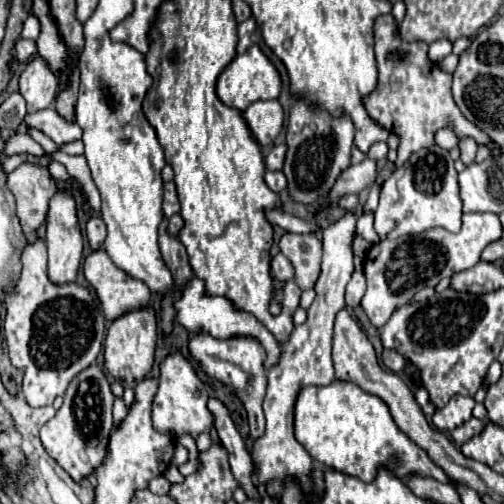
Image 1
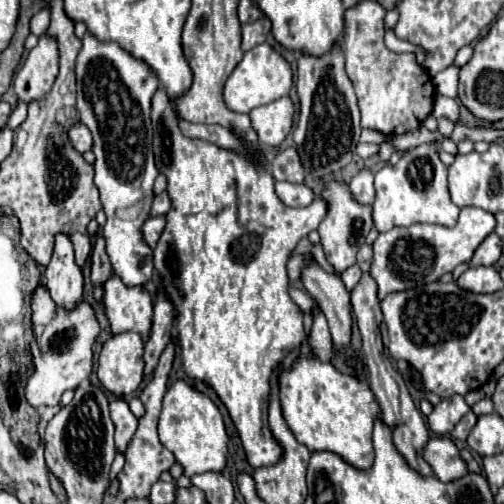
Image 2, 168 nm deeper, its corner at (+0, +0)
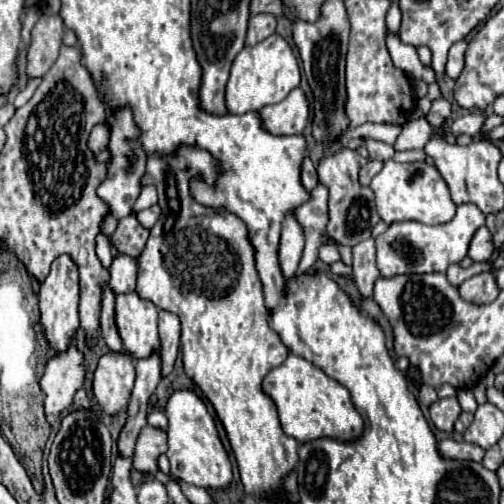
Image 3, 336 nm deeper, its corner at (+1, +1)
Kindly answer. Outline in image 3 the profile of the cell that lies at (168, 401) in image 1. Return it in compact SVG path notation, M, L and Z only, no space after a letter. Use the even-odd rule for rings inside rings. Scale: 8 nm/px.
M175 391L169 397L165 415L169 419L167 457L171 463L171 473L191 485L197 485L203 489L225 491L233 479L231 463L229 463L229 455L227 455L225 447L219 439L215 419L207 411L205 403L193 391Z

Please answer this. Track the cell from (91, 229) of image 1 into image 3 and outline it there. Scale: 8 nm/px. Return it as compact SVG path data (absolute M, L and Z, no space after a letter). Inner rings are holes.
M103 285L103 301L101 301L101 335L113 353L127 353L123 341L119 339L119 331L115 327L115 295L109 285Z

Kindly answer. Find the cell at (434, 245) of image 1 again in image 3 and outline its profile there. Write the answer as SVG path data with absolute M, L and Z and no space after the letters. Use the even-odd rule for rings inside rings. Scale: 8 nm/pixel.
M471 203L459 205L455 217L443 225L425 225L419 221L391 223L389 229L377 237L377 267L383 277L403 273L445 273L451 263L461 263L467 255L469 241L485 223L485 215Z

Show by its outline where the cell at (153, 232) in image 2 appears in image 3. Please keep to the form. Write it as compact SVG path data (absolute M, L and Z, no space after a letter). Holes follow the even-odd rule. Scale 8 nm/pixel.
M123 217L117 225L111 241L113 241L117 253L137 257L143 251L147 237L149 237L149 231L143 229L135 217Z

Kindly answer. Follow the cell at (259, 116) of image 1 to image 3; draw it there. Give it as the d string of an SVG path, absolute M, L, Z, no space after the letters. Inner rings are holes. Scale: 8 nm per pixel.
M301 87L293 89L281 103L261 109L263 127L273 135L301 135L309 123L309 101Z

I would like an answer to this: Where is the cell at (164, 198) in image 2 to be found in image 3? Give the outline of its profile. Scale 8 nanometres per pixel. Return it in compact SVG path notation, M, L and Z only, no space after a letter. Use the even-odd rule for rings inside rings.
M153 205L153 207L149 207L149 209L143 209L139 215L137 215L137 221L145 227L145 229L151 229L155 223L157 223L157 219L159 219L159 205Z

